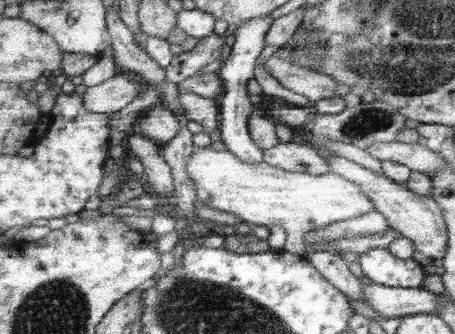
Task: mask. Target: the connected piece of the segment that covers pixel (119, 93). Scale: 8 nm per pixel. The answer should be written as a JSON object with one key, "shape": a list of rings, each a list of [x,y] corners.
{"shape":[[[116,74],[104,84],[87,87],[83,94],[84,104],[90,111],[111,115],[134,102],[145,86],[134,74]]]}

